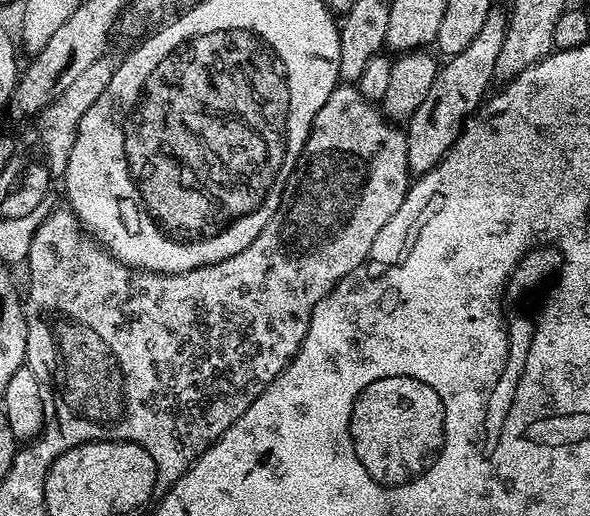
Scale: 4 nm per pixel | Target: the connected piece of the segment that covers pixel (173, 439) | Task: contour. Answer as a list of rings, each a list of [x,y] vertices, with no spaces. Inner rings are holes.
[[[338,83],[337,89],[329,95],[327,102],[323,102],[319,114],[315,114],[313,128],[309,131],[309,137],[301,151],[300,163],[289,175],[289,181],[281,195],[281,204],[275,210],[275,214],[271,214],[267,226],[259,230],[259,238],[255,238],[255,242],[251,242],[247,250],[223,262],[204,264],[195,270],[170,274],[150,272],[144,268],[130,268],[128,264],[116,260],[102,244],[98,244],[92,236],[88,235],[77,220],[77,215],[65,206],[55,209],[54,212],[50,211],[33,232],[27,257],[29,289],[26,292],[24,289],[23,292],[23,307],[27,322],[27,350],[25,351],[27,367],[31,371],[37,368],[49,368],[49,372],[57,372],[57,384],[61,384],[61,400],[65,400],[65,404],[85,404],[85,416],[89,416],[89,420],[85,420],[81,435],[103,436],[107,430],[115,430],[117,434],[141,437],[151,454],[149,458],[151,464],[157,468],[155,484],[147,486],[154,497],[160,498],[167,495],[169,487],[195,463],[197,457],[202,456],[244,414],[247,406],[251,406],[251,402],[255,402],[255,398],[263,394],[265,387],[278,374],[285,371],[285,367],[295,358],[295,354],[305,340],[311,314],[317,303],[344,276],[351,274],[351,270],[355,270],[369,257],[369,251],[379,230],[383,230],[383,226],[391,222],[395,210],[403,206],[403,198],[409,195],[411,173],[407,166],[407,138],[405,132],[397,128],[400,127],[388,119],[374,101],[363,98],[361,91],[352,83]],[[297,192],[301,192],[305,200],[293,200]],[[296,212],[305,212],[305,221],[302,224],[289,224]]]

